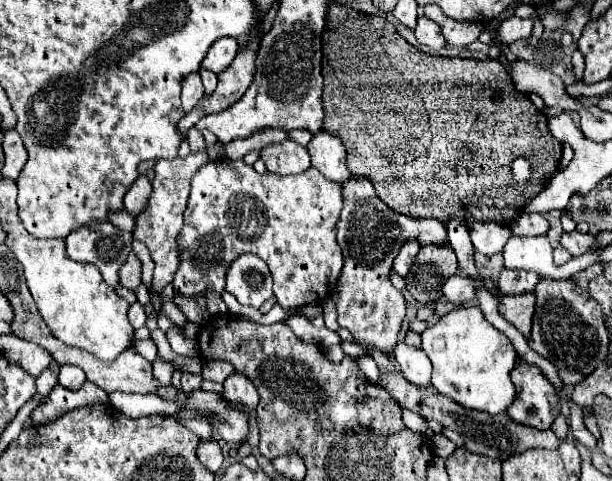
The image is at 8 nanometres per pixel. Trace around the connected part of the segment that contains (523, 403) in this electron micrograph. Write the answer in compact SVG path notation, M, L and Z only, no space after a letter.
M519 361L511 371L511 381L517 389L517 399L507 409L511 419L541 429L541 411L551 411L553 417L561 415L561 399L557 389L547 381L537 365Z

